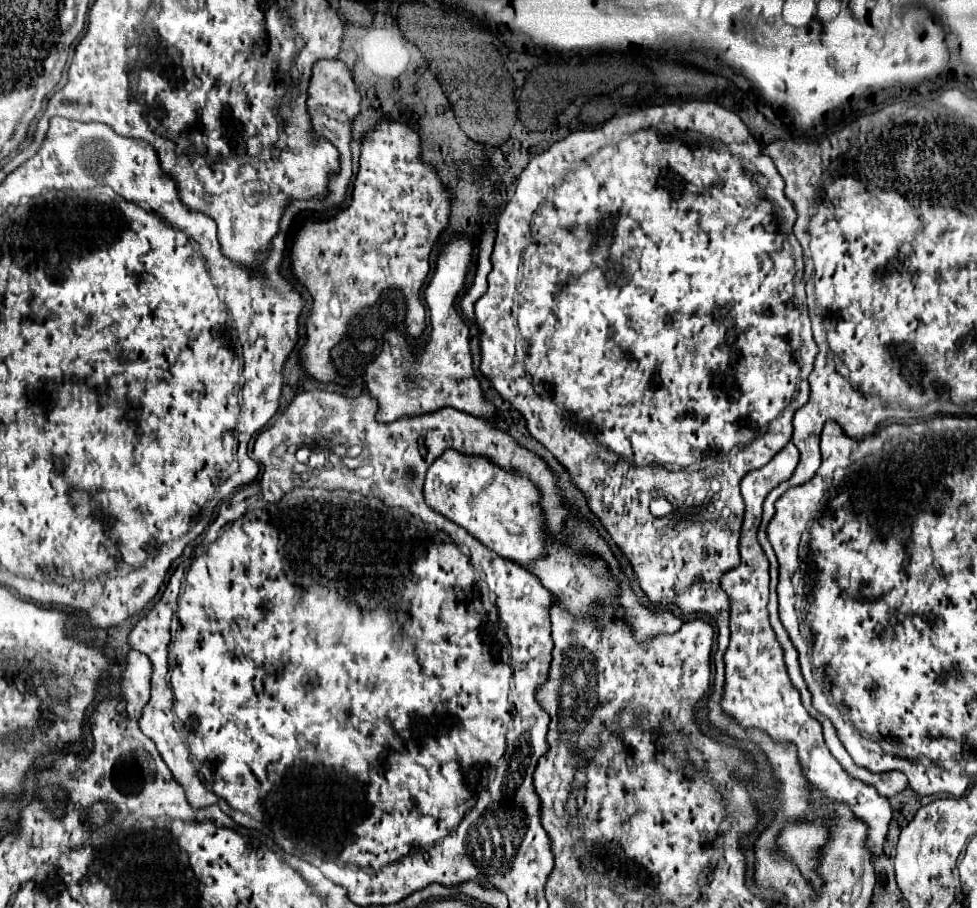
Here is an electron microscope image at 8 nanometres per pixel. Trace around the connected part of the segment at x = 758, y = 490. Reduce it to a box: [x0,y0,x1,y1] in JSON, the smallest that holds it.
[721,442,891,858]

